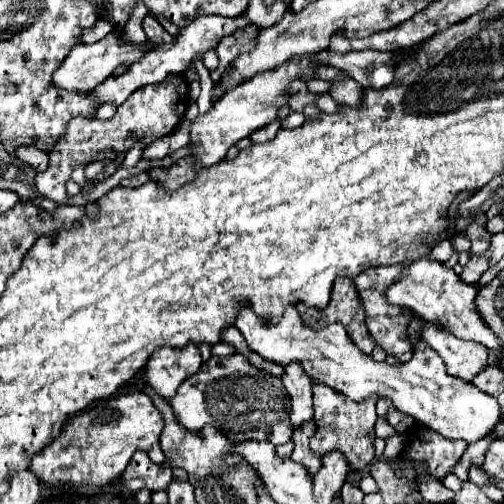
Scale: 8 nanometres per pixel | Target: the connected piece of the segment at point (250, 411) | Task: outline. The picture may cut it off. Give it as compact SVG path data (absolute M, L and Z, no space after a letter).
M240 353L204 361L202 369L178 387L178 395L170 403L178 421L194 433L200 433L204 425L212 425L234 443L256 439L282 445L292 439L292 425L288 423L290 399L282 381L256 369Z

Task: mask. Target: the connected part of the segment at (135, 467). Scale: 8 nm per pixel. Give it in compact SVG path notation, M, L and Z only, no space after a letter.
M136 451L128 467L124 469L118 485L120 485L120 495L128 497L138 493L140 489L150 489L150 491L160 491L166 489L168 483L172 481L172 471L158 467L148 459L144 451Z

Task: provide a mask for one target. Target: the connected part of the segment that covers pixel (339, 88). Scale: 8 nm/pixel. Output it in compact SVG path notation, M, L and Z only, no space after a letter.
M346 79L346 81L334 81L330 95L336 103L340 105L348 105L348 107L358 107L362 105L362 97L364 97L364 87L360 87L360 83L356 83L354 79Z

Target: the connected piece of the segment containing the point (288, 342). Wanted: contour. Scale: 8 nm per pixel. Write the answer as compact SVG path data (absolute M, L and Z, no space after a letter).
M240 303L240 313L236 315L234 325L246 337L250 349L264 359L278 365L288 365L290 361L300 363L314 381L326 383L354 401L362 401L372 393L388 397L398 411L414 417L420 425L438 431L446 439L464 439L466 443L474 443L490 433L500 421L500 407L496 399L488 397L472 383L448 375L440 355L436 355L436 351L432 351L426 343L418 343L408 363L388 365L376 363L370 355L362 353L340 323L332 323L326 325L326 329L316 331L302 321L300 313L292 305L284 311L280 323L272 323L260 319L260 315L252 311L250 303Z

